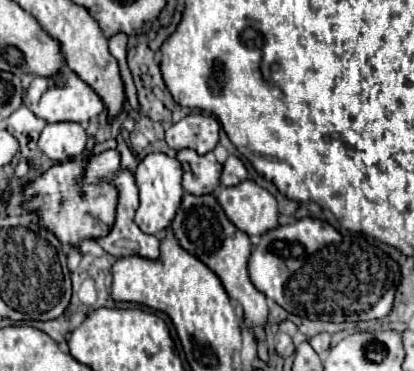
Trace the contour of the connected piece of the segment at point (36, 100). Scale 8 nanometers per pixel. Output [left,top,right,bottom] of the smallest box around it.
[24,69,104,123]

